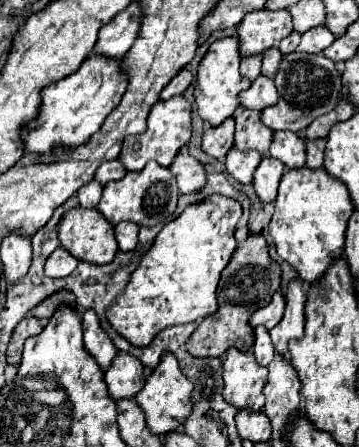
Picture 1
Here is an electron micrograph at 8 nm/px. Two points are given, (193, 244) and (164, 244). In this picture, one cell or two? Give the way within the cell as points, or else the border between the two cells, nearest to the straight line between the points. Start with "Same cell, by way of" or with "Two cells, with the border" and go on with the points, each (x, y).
Same cell, by way of (179, 240)

